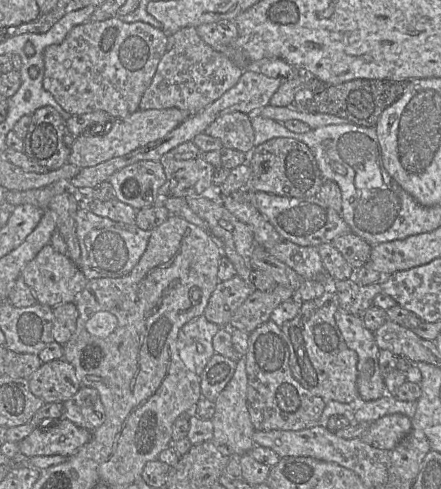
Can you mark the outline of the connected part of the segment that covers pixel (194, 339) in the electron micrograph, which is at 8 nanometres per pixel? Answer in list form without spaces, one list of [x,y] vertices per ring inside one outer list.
[[[202,315],[186,323],[179,331],[179,356],[184,364],[199,376],[215,354],[213,338],[219,330],[218,325]]]

